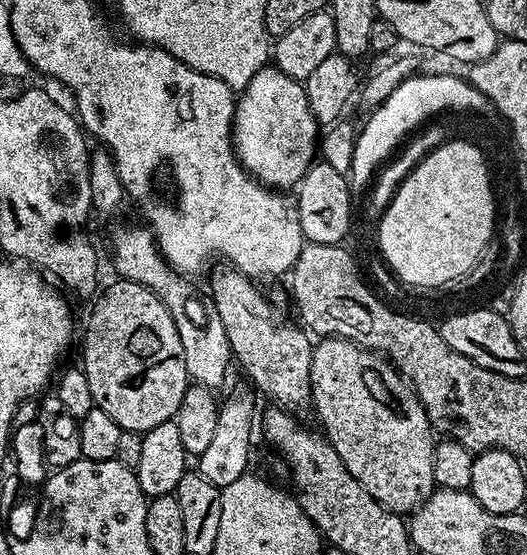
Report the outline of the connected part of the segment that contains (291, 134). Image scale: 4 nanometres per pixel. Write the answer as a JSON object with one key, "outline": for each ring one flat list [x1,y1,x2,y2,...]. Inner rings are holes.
{"outline":[[275,66,263,67,241,91,235,103,234,124,231,127,235,154,247,173,271,189,289,190,298,184,315,161,319,136,320,124,312,116,305,85,299,79,286,76]]}

